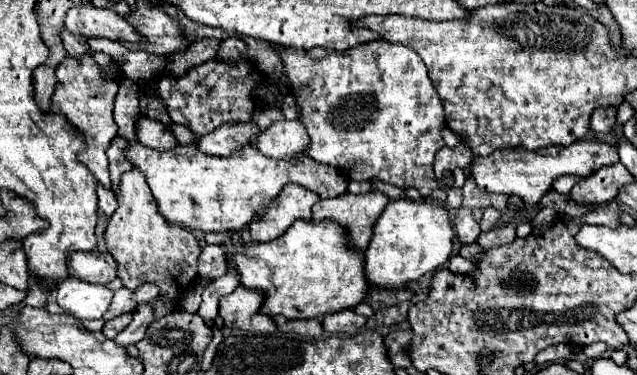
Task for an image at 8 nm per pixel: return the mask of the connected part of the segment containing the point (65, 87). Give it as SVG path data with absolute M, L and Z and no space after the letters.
M90 52L82 54L80 58L76 56L66 56L64 62L60 62L60 66L56 68L56 76L58 76L58 82L54 86L54 96L52 96L52 104L50 104L50 112L54 114L62 114L68 124L72 128L76 128L78 134L84 136L86 140L86 150L80 152L80 162L84 162L88 166L88 170L98 178L98 182L102 182L106 188L110 188L110 176L108 176L108 158L106 158L106 150L110 146L110 142L114 140L116 132L118 132L118 126L114 122L114 116L112 116L112 110L114 110L114 96L118 92L118 82L112 82L112 80L102 80L100 76L100 70L98 70L98 64L94 60L94 56Z

